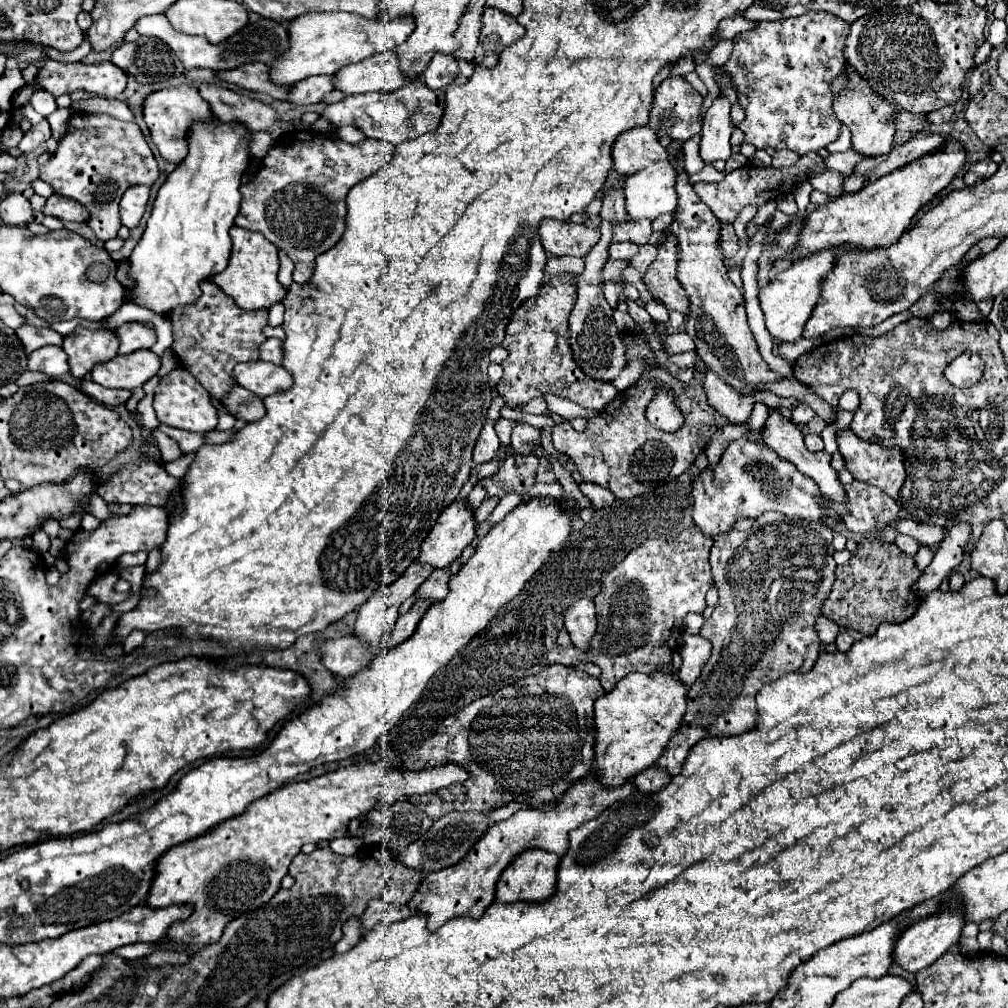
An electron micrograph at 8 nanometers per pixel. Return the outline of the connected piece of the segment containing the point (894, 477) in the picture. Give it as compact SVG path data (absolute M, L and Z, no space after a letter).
M840 429L836 431L836 441L838 441L838 451L842 453L846 461L846 469L854 475L854 479L870 483L880 487L884 493L888 493L892 499L898 499L898 491L906 479L904 473L904 459L902 453L896 449L884 449L876 443L868 443L864 439L858 439L850 429Z

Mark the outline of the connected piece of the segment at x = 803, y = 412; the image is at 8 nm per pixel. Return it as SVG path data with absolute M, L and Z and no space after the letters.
M800 403L796 409L792 409L792 421L794 423L808 423L816 413L812 411L812 407Z

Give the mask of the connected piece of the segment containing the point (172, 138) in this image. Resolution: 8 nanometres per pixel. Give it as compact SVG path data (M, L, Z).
M178 85L178 87L168 87L168 89L160 89L160 91L150 93L144 99L142 113L144 113L144 121L146 121L148 129L150 129L150 139L158 147L160 155L166 161L176 163L176 165L186 157L184 135L188 131L188 125L194 119L202 119L202 121L212 119L212 111L210 111L208 103L200 97L200 93L198 93L198 89L194 85Z

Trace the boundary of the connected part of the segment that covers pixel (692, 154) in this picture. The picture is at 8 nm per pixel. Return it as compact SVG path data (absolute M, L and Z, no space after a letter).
M697 134L685 141L682 145L684 151L684 166L689 175L699 172L705 163L699 155L699 141L701 135Z

